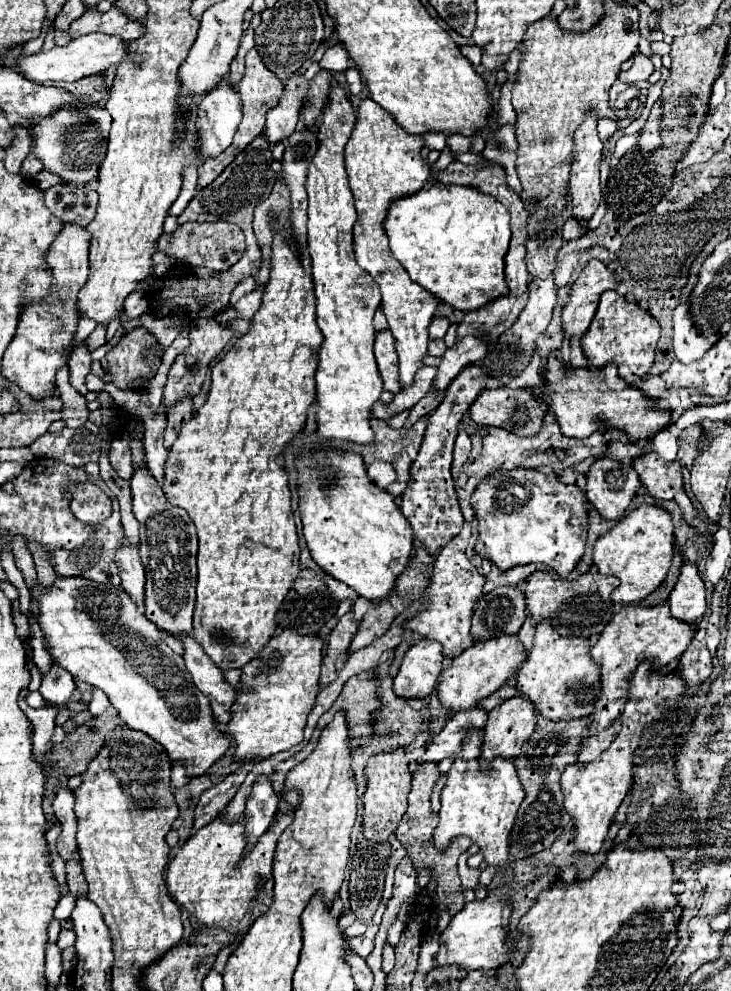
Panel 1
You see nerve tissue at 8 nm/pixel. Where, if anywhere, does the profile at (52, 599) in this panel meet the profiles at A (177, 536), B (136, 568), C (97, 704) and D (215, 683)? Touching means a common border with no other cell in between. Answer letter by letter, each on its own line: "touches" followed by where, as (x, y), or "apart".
A: touches (150, 620)
B: touches (131, 599)
C: touches (104, 693)
D: touches (200, 690)

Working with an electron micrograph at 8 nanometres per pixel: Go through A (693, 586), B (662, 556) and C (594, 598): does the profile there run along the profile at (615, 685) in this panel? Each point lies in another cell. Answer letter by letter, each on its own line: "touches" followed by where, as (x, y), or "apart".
A: touches (677, 618)
B: touches (632, 603)
C: touches (605, 626)

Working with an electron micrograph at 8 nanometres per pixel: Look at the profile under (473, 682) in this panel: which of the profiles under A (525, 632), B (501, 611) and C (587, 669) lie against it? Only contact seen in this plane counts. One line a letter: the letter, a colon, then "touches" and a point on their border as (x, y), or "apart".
A: touches (521, 643)
B: touches (496, 637)
C: touches (521, 664)

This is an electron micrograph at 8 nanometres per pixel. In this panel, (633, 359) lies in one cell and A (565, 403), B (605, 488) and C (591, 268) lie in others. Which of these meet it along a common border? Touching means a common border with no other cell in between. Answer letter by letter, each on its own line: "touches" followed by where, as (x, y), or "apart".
A: touches (617, 372)
B: apart
C: touches (595, 310)

